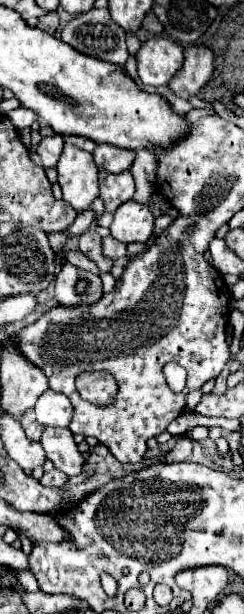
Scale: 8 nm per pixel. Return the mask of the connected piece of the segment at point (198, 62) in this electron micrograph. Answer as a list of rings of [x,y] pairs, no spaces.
[[[189,45],[185,49],[185,63],[171,79],[169,87],[179,97],[195,95],[213,75],[215,55],[205,45]]]

